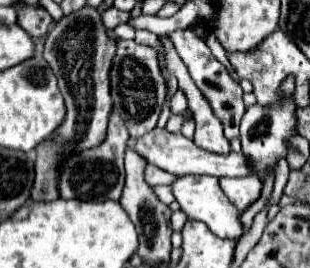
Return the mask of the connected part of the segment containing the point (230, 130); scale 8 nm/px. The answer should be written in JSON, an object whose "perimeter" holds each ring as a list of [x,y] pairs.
{"perimeter":[[[175,30],[169,34],[169,38],[173,40],[181,60],[185,62],[193,82],[197,84],[197,88],[201,90],[201,94],[207,98],[209,106],[213,108],[213,114],[221,120],[223,130],[225,130],[225,138],[233,140],[239,136],[239,122],[241,116],[245,114],[245,104],[243,104],[243,90],[239,86],[237,80],[231,78],[231,74],[227,72],[227,68],[213,56],[213,52],[209,50],[209,46],[205,44],[205,40],[197,38],[191,30]]]}

